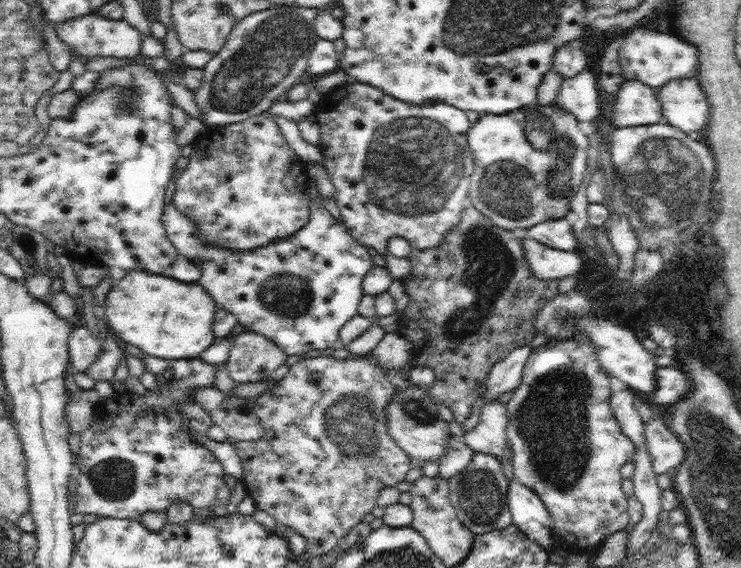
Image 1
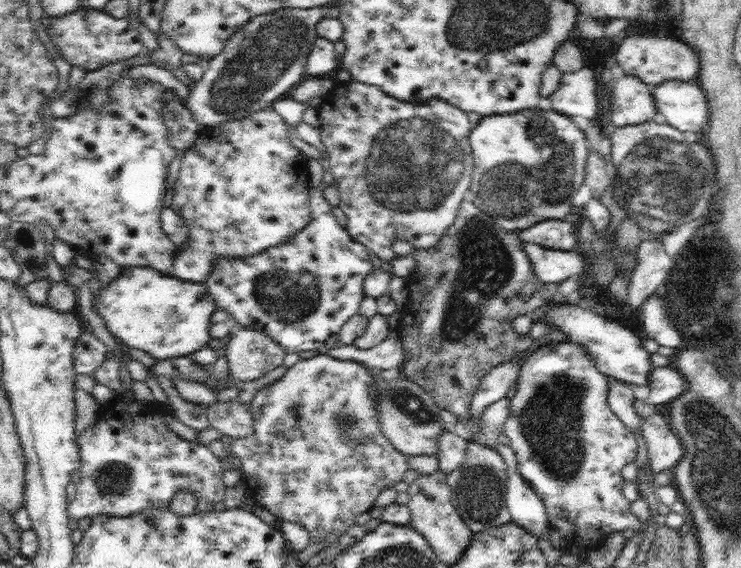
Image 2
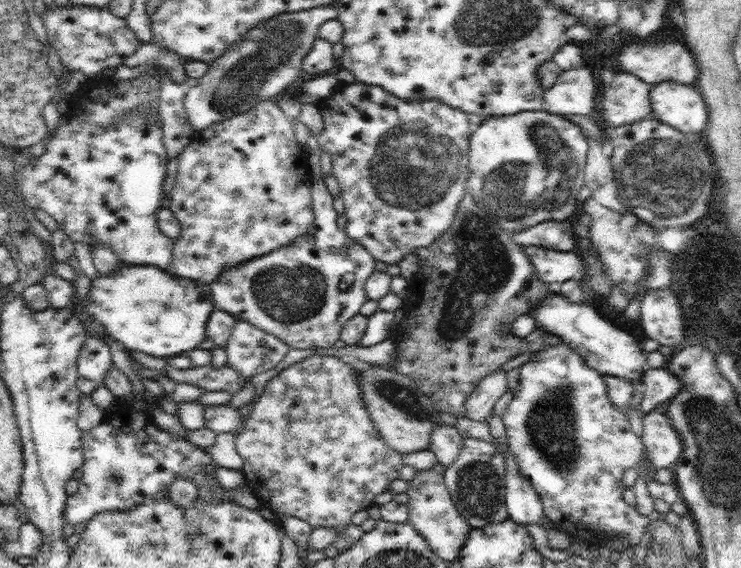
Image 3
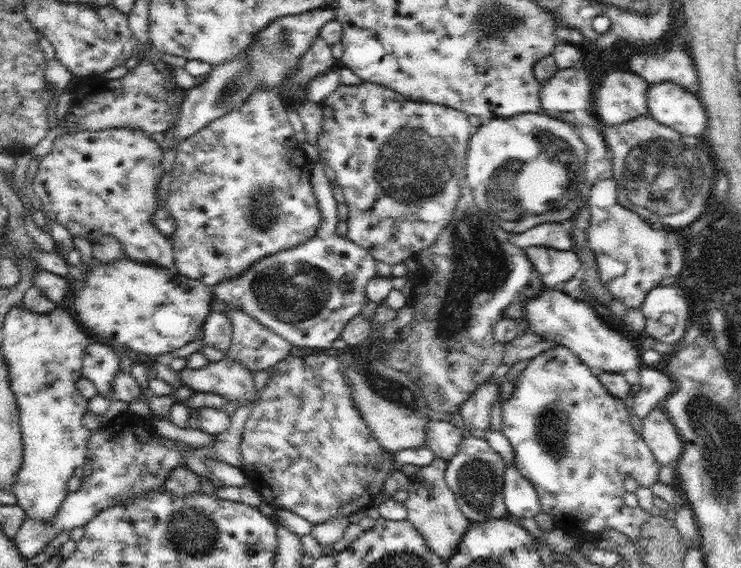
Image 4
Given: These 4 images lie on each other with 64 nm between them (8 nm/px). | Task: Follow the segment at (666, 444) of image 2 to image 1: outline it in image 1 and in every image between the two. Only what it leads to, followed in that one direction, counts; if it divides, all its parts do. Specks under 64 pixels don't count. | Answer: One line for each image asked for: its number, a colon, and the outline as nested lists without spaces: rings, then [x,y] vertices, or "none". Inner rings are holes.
1: [[[655,414],[643,426],[643,436],[647,442],[647,452],[653,462],[653,472],[659,474],[673,474],[675,468],[685,458],[685,444],[661,422],[659,414]]]

